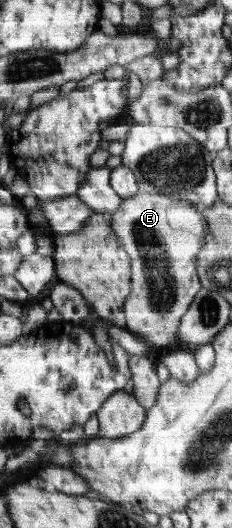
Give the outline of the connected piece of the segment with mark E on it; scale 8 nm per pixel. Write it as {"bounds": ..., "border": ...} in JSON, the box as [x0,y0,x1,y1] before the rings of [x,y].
{"bounds":[112,190,209,351],"border":[[[141,190],[135,196],[124,199],[120,209],[113,214],[112,225],[121,245],[132,260],[132,293],[125,302],[127,330],[156,351],[165,346],[175,347],[179,343],[182,318],[188,313],[189,307],[203,287],[197,271],[197,254],[205,246],[209,234],[207,217],[192,200],[186,200],[179,195]]]}

